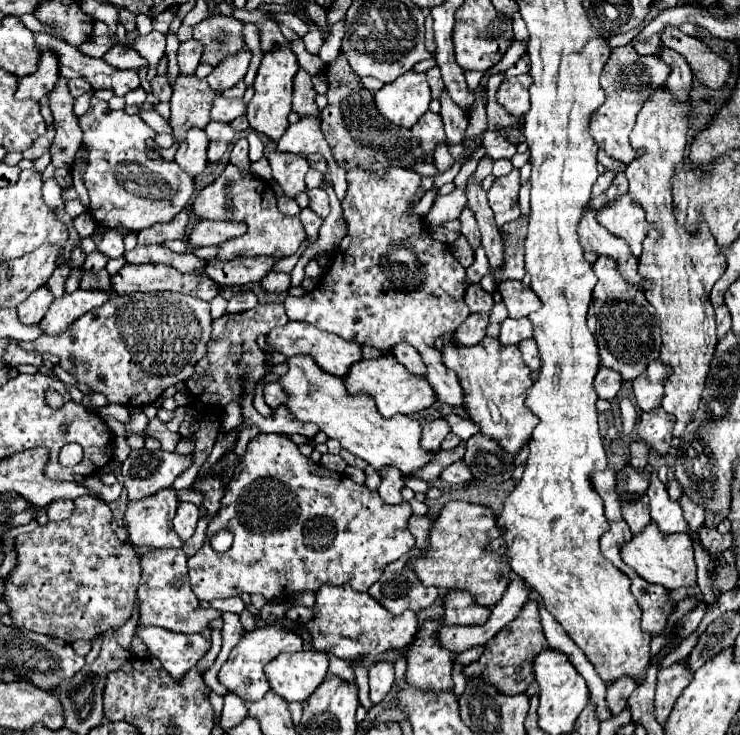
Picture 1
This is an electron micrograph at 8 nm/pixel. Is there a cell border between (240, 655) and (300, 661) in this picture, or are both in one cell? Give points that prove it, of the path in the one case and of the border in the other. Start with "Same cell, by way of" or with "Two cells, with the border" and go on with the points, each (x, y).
Two cells, with the border (270, 689), (264, 667), (273, 658), (279, 656), (279, 654), (304, 649)

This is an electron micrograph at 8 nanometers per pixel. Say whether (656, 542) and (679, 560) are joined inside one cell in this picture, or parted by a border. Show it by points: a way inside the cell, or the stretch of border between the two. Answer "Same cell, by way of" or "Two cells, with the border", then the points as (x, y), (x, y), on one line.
Same cell, by way of (675, 562)

